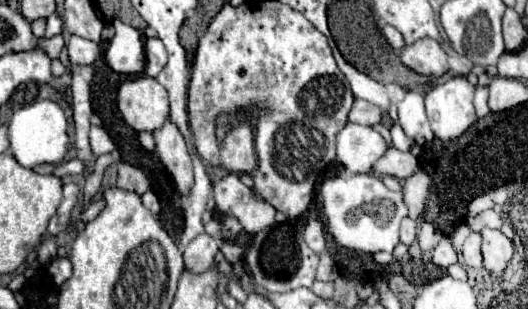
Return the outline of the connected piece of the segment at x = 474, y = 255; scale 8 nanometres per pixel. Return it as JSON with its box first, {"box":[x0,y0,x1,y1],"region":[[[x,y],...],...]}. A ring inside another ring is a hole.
{"box":[463,234,483,270],"region":[[[469,234],[469,238],[463,244],[463,260],[467,268],[481,270],[483,268],[483,258],[481,258],[481,236],[479,234]]]}

